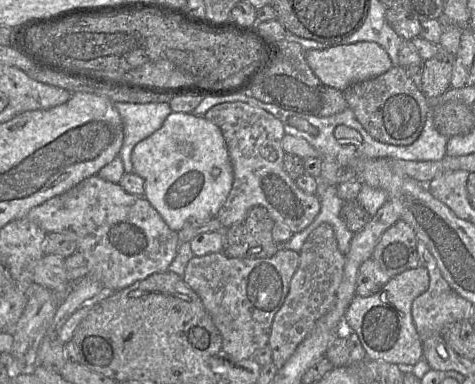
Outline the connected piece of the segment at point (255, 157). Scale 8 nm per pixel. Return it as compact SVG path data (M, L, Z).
M239 101L215 105L204 117L221 129L234 176L232 189L216 219L227 228L240 222L251 208L262 206L274 223L286 226L292 234L308 227L320 212L320 200L317 194L309 195L299 189L284 170L282 122L262 108Z

